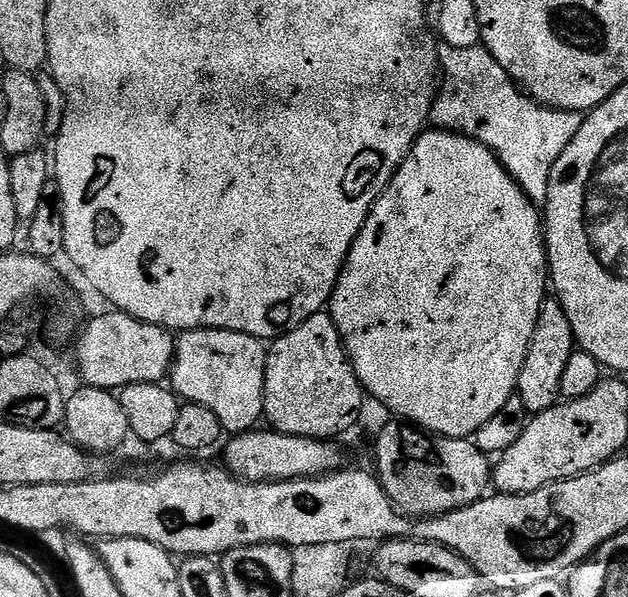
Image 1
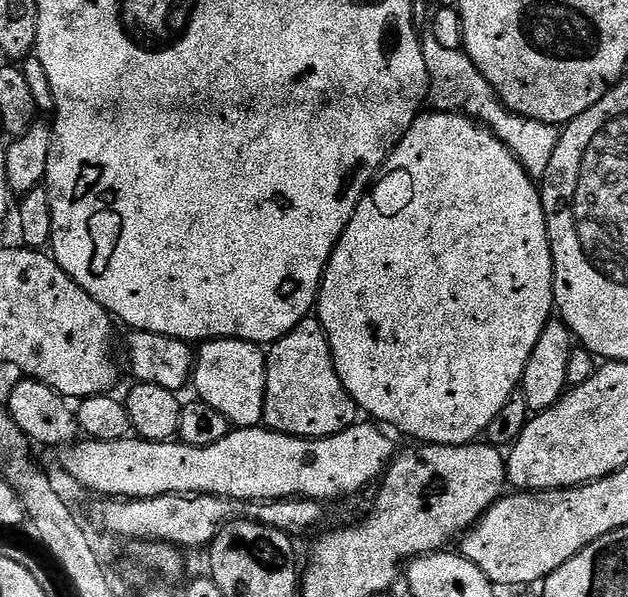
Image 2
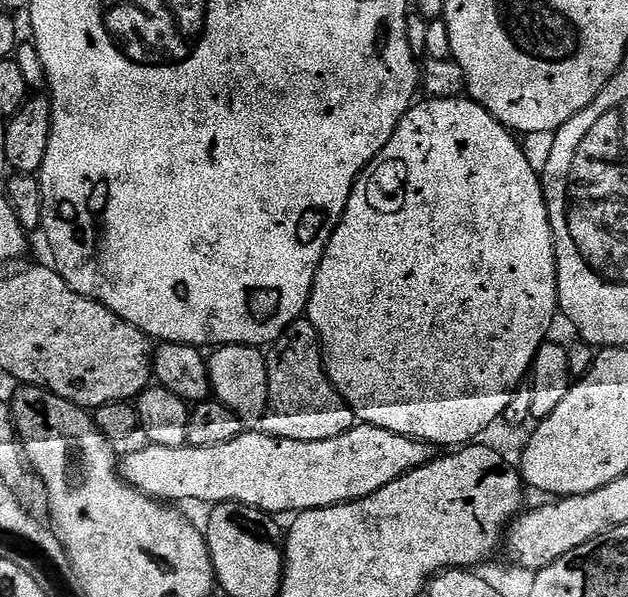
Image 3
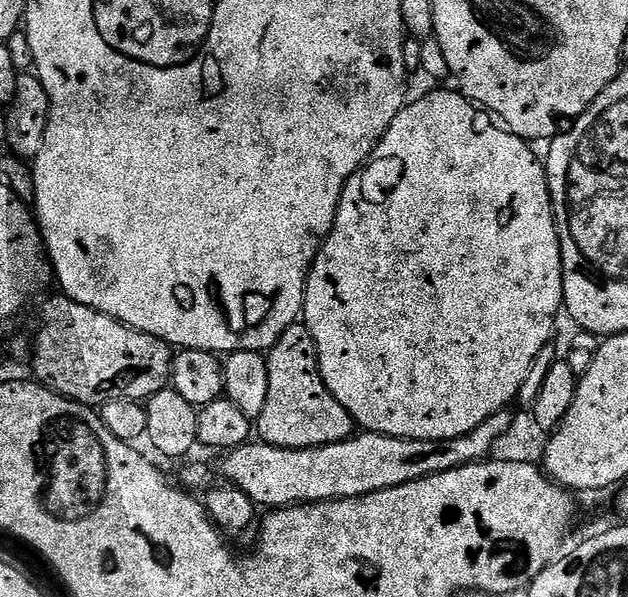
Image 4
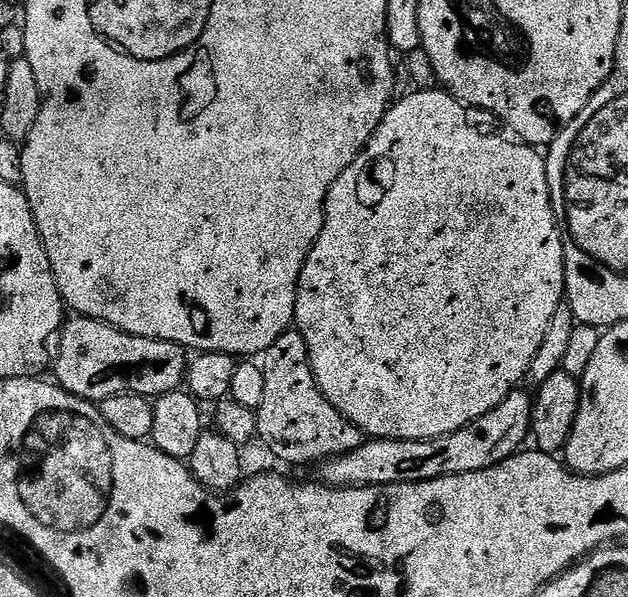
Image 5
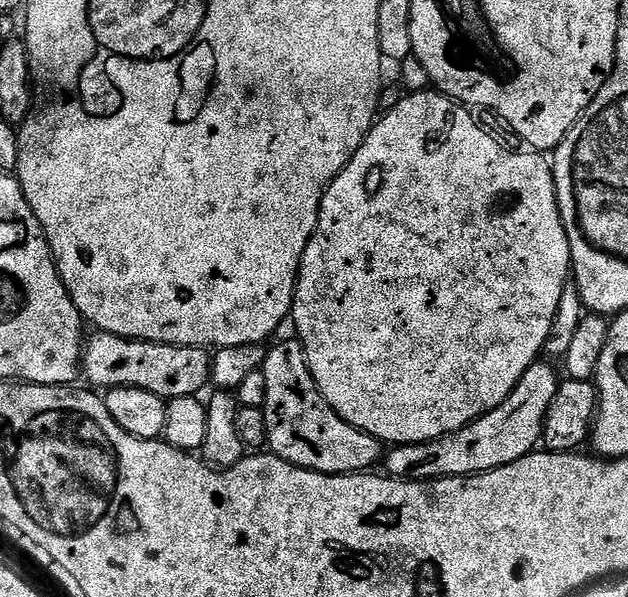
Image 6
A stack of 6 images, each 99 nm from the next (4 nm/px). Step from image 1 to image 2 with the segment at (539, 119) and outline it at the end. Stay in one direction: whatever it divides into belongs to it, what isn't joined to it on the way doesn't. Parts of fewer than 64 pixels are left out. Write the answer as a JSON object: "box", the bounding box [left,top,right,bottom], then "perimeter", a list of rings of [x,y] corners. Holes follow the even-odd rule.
{"box":[420,34,561,181],"perimeter":[[[430,34],[421,39],[420,45],[428,63],[427,103],[437,112],[459,112],[460,115],[469,116],[471,120],[483,124],[508,147],[514,158],[518,158],[520,165],[533,180],[543,181],[550,166],[550,158],[554,158],[554,146],[558,146],[560,141],[561,129],[557,125],[538,122],[505,108],[496,99],[496,94],[486,82],[482,70],[474,66],[467,52],[450,50]]]}

